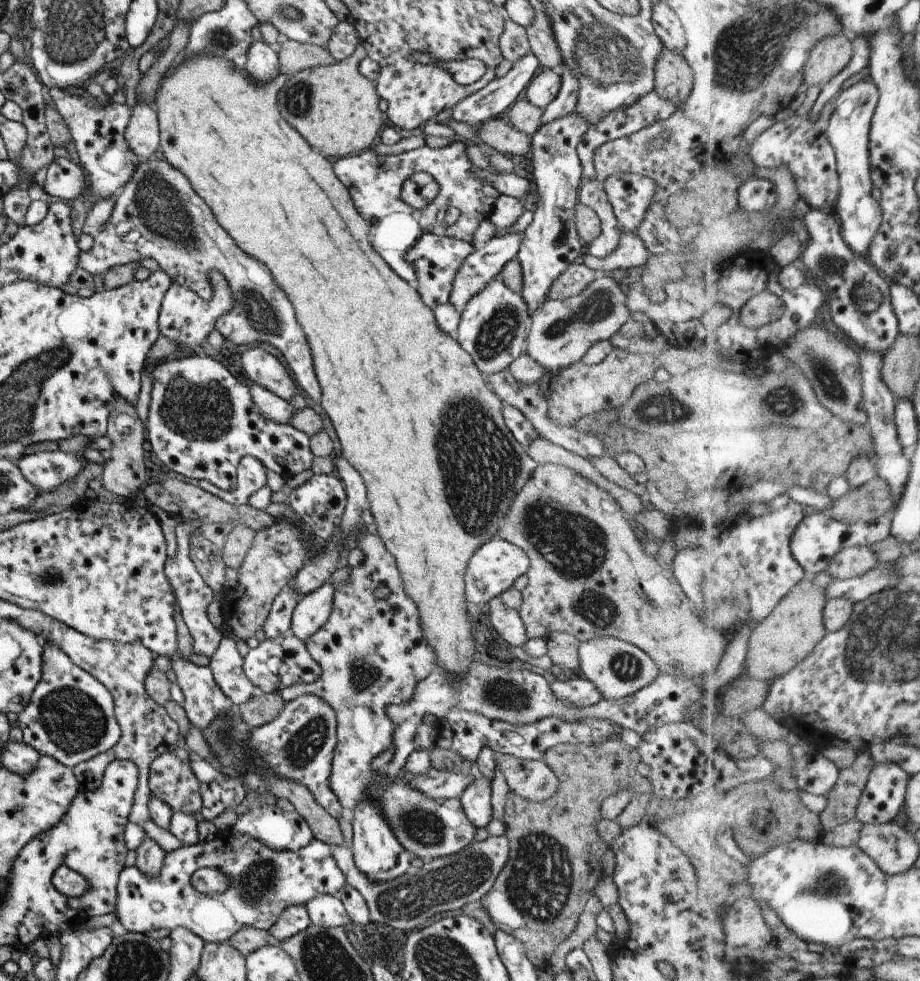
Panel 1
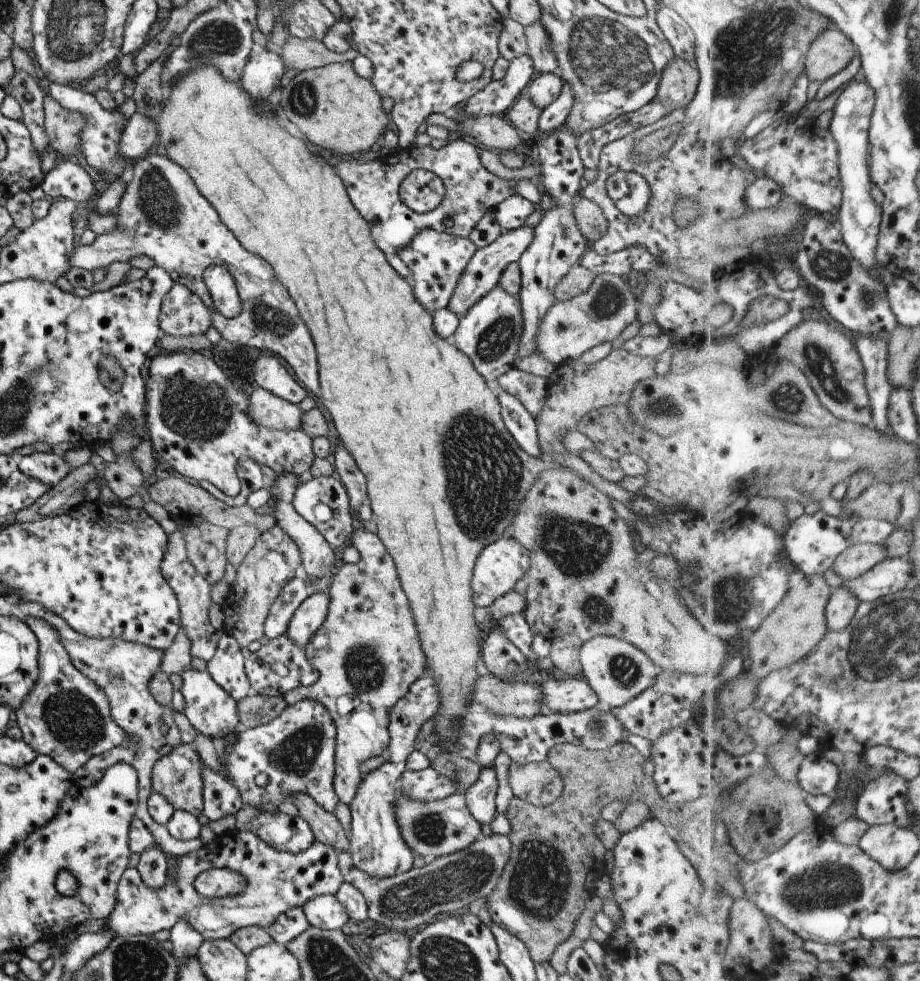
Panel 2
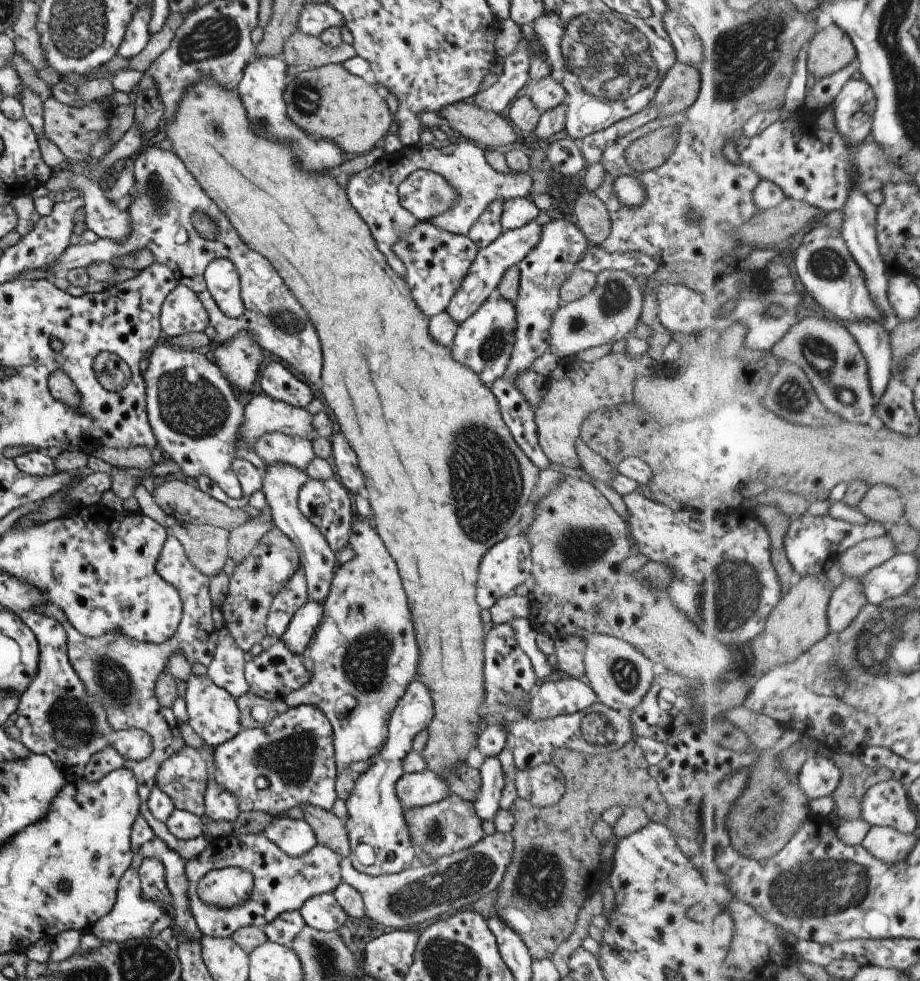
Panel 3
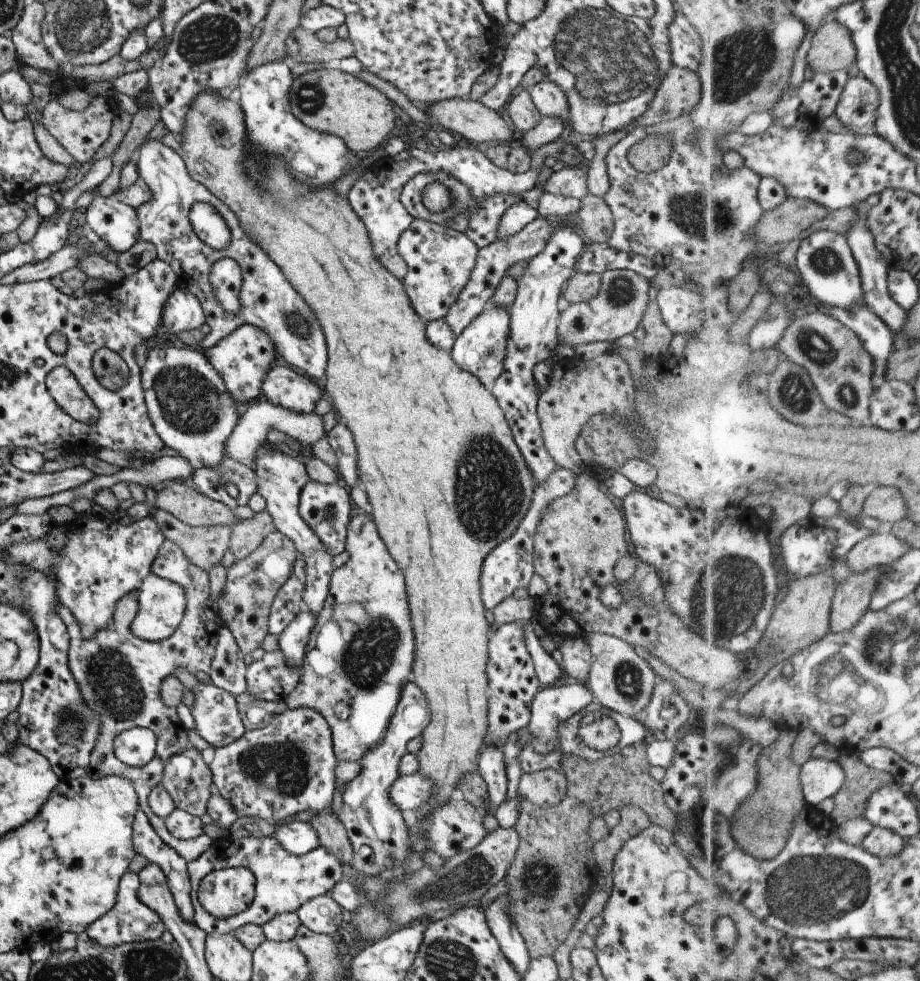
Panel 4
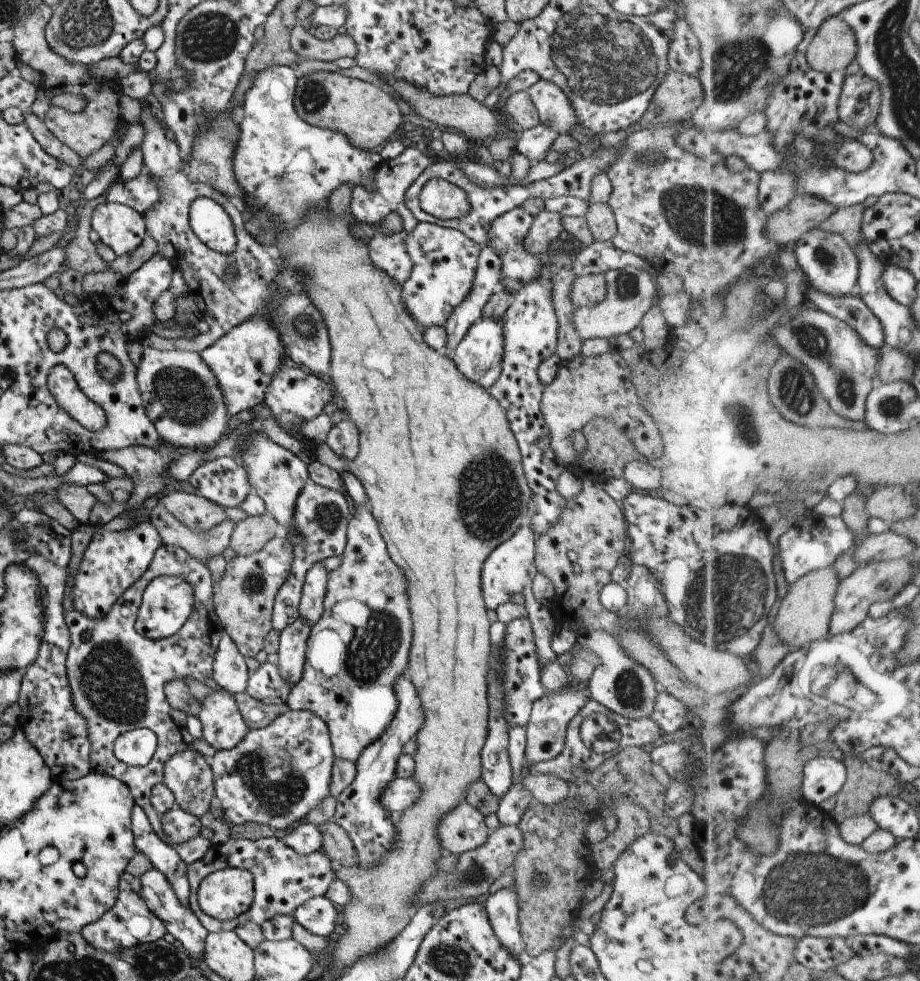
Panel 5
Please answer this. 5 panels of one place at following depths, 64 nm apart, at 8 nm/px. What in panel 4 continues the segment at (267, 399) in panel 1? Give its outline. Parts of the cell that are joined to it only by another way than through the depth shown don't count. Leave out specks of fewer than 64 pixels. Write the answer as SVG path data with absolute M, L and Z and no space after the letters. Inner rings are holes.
M258 397L249 402L247 410L238 418L237 425L225 440L225 453L228 458L253 468L259 448L266 441L266 434L270 430L277 430L303 445L313 445L325 436L322 430L321 416L315 413L295 413L278 405L270 404L265 398Z

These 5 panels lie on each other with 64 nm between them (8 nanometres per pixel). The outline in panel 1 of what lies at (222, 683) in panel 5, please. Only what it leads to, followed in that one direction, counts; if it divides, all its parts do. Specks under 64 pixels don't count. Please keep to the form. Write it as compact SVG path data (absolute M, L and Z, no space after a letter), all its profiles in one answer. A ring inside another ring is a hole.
M229 634L221 635L207 666L213 675L215 684L235 707L247 702L249 698L258 693L243 672L242 658L235 648L235 641Z

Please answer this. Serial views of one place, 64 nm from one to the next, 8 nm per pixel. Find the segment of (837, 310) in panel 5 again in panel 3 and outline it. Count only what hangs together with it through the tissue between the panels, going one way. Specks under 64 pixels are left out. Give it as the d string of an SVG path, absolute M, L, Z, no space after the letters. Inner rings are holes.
M869 320L861 323L845 323L845 326L860 345L861 353L868 362L872 394L876 397L876 401L881 401L886 396L893 378L891 330Z

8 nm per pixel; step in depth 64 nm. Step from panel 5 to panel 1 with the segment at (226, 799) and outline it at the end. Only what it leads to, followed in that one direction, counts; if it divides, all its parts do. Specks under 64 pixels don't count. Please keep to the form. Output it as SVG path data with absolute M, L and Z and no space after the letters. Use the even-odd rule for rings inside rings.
M304 694L291 702L284 702L281 712L271 722L250 728L249 738L245 742L249 752L255 752L261 758L261 762L253 758L249 766L238 769L239 777L243 779L241 784L245 791L252 790L263 795L269 793L267 782L271 780L271 776L281 775L285 780L305 786L315 802L338 821L342 808L335 794L329 790L329 780L327 780L331 774L335 741L335 714L327 706L327 702L312 694Z

